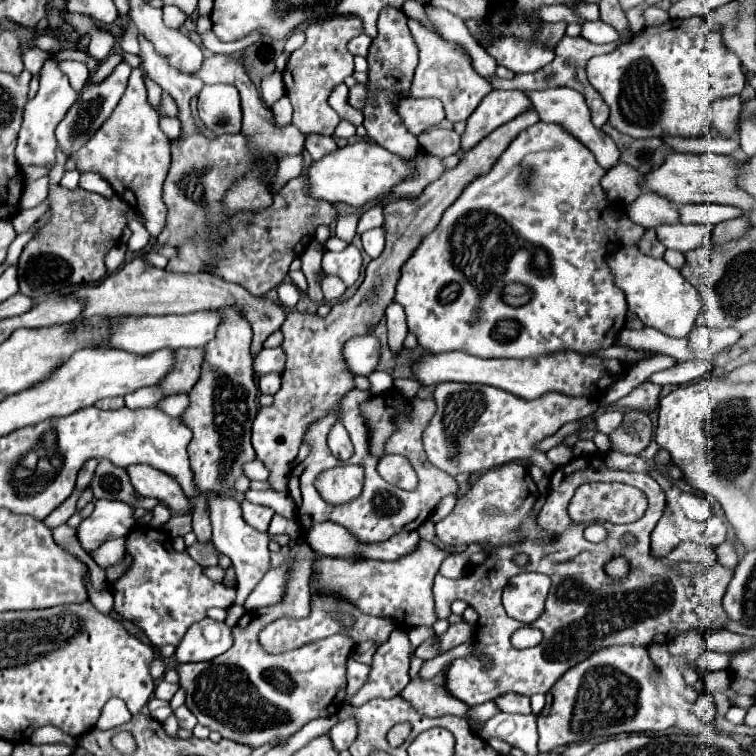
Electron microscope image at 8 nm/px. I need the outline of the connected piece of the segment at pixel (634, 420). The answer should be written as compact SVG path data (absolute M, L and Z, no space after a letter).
M629 410L625 412L623 424L609 438L613 450L619 450L623 454L639 454L651 442L651 432L653 420L649 418L649 414L641 410Z

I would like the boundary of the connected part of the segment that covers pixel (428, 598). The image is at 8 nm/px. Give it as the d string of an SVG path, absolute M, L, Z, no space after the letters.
M421 540L417 550L409 556L403 556L395 562L383 560L363 560L361 564L353 564L341 558L319 560L315 566L315 576L311 582L311 592L335 592L355 606L361 612L371 616L389 616L399 622L399 628L415 628L415 626L433 626L435 624L435 608L433 608L433 578L439 570L441 562L449 556L449 552L437 548L431 542Z

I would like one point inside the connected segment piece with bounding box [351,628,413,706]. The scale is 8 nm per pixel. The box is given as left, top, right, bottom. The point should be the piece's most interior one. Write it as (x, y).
(389, 676)

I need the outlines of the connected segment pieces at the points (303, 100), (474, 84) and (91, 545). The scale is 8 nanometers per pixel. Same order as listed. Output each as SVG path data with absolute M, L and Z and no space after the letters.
M333 16L305 28L305 44L291 54L287 70L283 70L285 90L293 104L293 124L303 134L319 132L323 136L333 136L339 124L339 114L327 104L327 98L333 88L349 76L351 52L347 50L347 42L359 34L363 34L363 22L357 16Z
M408 19L407 24L419 46L419 66L415 70L415 78L409 90L411 98L439 98L443 102L447 120L465 122L479 106L479 102L493 90L491 84L473 70L469 58L463 56L463 52L457 52L453 42L439 38L435 32L421 26L417 20Z
M97 500L95 510L77 528L81 546L89 552L99 548L105 540L127 536L133 530L135 508L121 500Z

